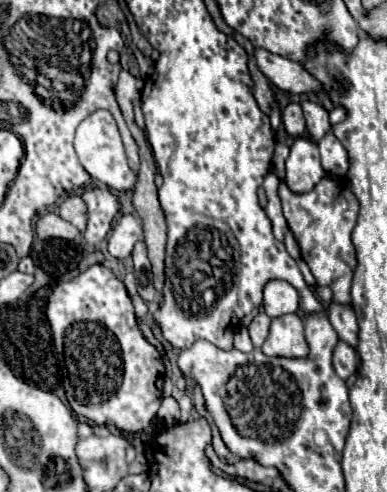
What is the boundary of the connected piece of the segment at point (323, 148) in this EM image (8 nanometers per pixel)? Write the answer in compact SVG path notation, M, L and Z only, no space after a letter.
M327 132L325 138L319 142L319 154L321 154L321 166L325 168L325 172L333 172L333 174L347 172L349 168L347 152L333 132Z

